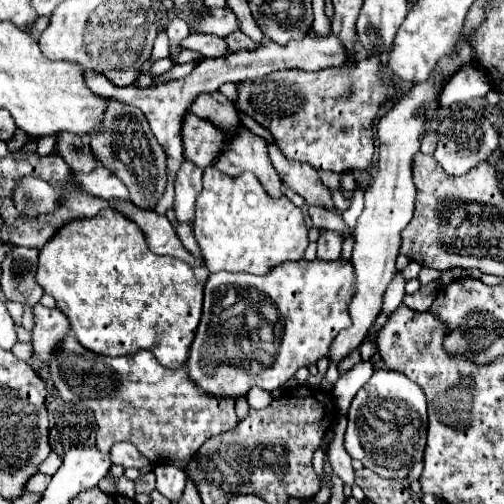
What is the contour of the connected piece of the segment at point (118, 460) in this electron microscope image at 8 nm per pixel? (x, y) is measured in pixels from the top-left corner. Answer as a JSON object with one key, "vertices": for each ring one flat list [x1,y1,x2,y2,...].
{"vertices":[[116,443,116,445,112,445,110,457,112,457,114,465,122,465,124,469,126,467,142,469,142,467,150,465,150,461,142,453,136,453,136,449,132,449,130,443]]}

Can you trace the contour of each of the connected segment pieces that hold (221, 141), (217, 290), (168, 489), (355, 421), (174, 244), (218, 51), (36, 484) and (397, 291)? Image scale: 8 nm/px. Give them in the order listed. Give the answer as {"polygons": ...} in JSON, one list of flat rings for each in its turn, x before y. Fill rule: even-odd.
{"polygons":[[[186,113,182,123,182,141,184,157,200,169,206,169,216,157,220,157,220,153,224,153,228,137,210,121,200,119,194,113]],[[344,259,336,261,286,261,276,265,270,273,258,277,258,275,248,275,248,273,212,273,204,285,204,307,202,307,202,317,200,325,196,329,196,337,192,341,192,349,188,351,188,363,186,369,190,377,210,395,216,397,240,397,246,395,250,387,258,385,266,391,274,391,282,387,288,379,294,377,294,373,300,367,310,367,318,363,318,359,328,357,330,343,338,335,338,331,346,329,350,325,350,315,348,315,348,305,354,297,354,273,352,273,352,263],[252,287,266,297,272,299,272,303,278,303,278,315,282,319,282,331,278,331,278,337,274,339,274,347,268,347,268,351,244,351,242,347,242,331,228,331,226,329,226,293,230,289,246,289]],[[156,465,154,467,154,475,156,475,156,489,170,501,178,501,182,497,184,491,184,483,186,483,186,473,180,467,172,467,172,465]],[[378,369,350,403,344,449,352,459,362,461,366,469,372,469,380,477,404,479,414,463,422,461,426,429,426,397,420,385,396,371]],[[132,205,132,211,124,211,122,213,126,217,130,217,146,235,146,241,148,241,148,247,152,253,156,255,172,255,176,259,182,259,186,261,190,267,196,269,196,259,184,249,184,245,180,245,180,239,176,237,174,233,174,227,170,225,170,221,164,217,164,215,158,215,156,211,148,213,148,211,142,211,142,209,136,209]],[[204,33,188,35,182,41,182,47,194,49,194,51,202,53,204,57,224,57,224,55,228,55,228,47,226,47,226,41,222,37,212,37,212,35,204,35]],[[34,473,26,485,26,493,42,493,48,485,50,477,48,475,42,475,42,473]],[[398,273,398,275,392,279,392,283,388,285,386,293,384,293,384,307,380,309,380,313,378,313,378,317,376,317,372,331,368,331,368,337,374,335,374,333,378,333,378,331,382,329,382,325,388,321,390,313,398,309,398,305,402,303,402,297,404,297,404,285,406,285,406,281,404,281,402,273]]]}

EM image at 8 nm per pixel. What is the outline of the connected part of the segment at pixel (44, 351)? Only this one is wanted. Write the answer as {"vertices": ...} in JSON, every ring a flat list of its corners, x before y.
{"vertices":[[36,305,34,321,36,321,32,331,34,357,40,363,50,365,58,341,62,341,68,335,68,317,64,317,60,309,46,309,42,305]]}

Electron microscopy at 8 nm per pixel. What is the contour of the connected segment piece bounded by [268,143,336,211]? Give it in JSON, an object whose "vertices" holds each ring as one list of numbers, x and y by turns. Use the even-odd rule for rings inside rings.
{"vertices":[[268,145,270,151,270,161,274,165,274,169,278,171,282,183,296,191,298,195,302,195,306,199,308,205,314,207,324,207,328,211,336,211,334,201,332,201,332,193,330,189,322,183,322,179,318,177,318,171,312,169,310,165,298,163,298,161,290,161,280,153,280,147]]}

